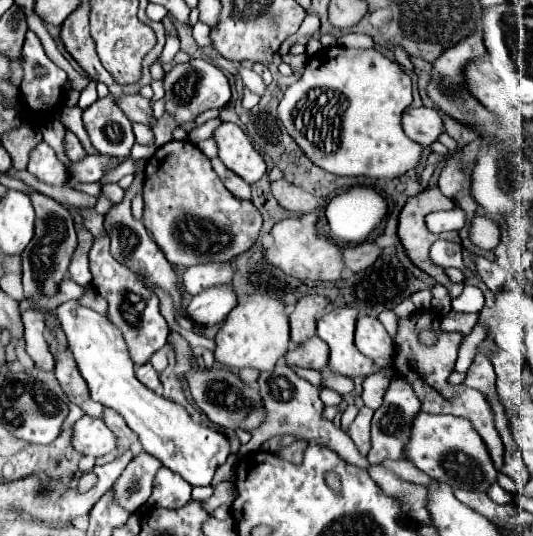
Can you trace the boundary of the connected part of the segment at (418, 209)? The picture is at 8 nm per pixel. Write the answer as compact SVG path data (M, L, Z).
M431 187L431 189L425 189L423 193L419 193L419 195L415 195L415 197L409 197L409 201L405 203L405 207L401 209L401 215L399 215L397 235L399 235L399 239L401 239L401 245L405 247L405 253L407 253L407 257L411 259L411 263L413 263L415 267L419 267L423 273L427 273L429 277L433 277L439 285L447 287L449 297L455 299L455 297L461 295L461 283L451 283L449 277L445 275L443 267L431 263L431 259L429 259L429 249L431 249L431 245L433 245L437 239L449 239L449 241L459 243L459 241L461 241L461 239L459 239L459 233L457 233L457 231L451 231L451 233L435 235L435 233L431 233L431 231L427 229L427 225L425 225L425 215L427 215L427 213L431 213L431 211L443 211L443 209L451 209L451 207L455 207L455 203L453 203L451 199L447 199L447 197L439 191L439 187Z

